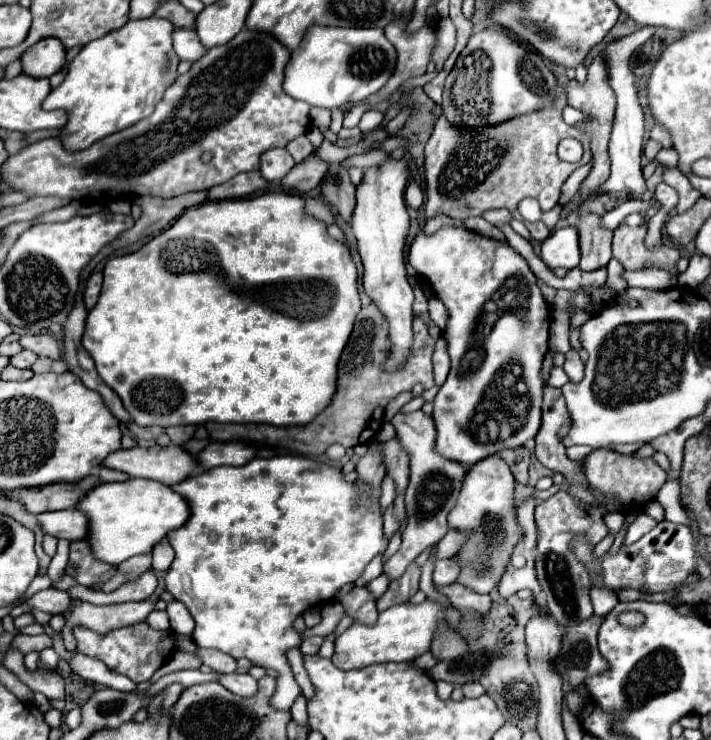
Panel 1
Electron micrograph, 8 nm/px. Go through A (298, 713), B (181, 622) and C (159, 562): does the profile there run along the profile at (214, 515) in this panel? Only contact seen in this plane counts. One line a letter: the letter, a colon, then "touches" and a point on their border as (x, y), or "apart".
A: touches (295, 701)
B: touches (189, 612)
C: touches (174, 554)

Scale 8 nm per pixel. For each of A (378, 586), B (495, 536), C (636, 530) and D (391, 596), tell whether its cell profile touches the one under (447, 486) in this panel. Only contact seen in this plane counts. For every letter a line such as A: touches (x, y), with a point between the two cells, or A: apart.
A: touches (387, 576)
B: touches (456, 498)
C: apart
D: touches (404, 572)

